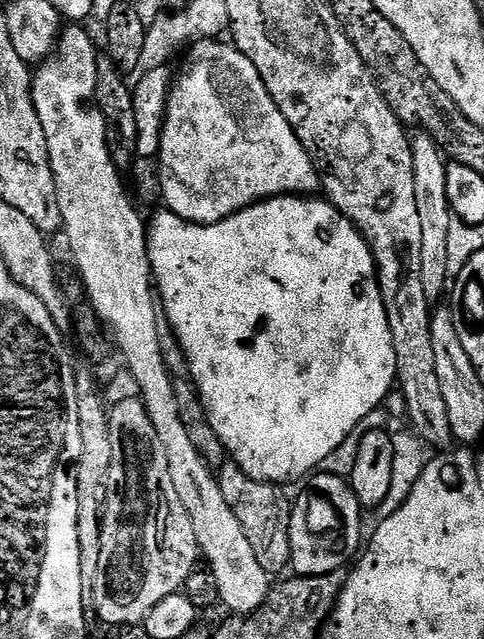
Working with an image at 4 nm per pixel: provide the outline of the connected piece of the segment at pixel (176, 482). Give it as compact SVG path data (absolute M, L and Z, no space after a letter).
M79 23L68 24L60 32L55 52L34 70L31 79L33 107L37 107L37 119L41 119L41 127L45 131L45 139L49 147L49 163L57 187L57 203L61 207L63 220L62 232L67 233L71 253L75 256L75 265L83 276L84 287L87 288L86 296L100 321L113 334L113 341L118 350L120 347L123 351L123 357L127 360L126 372L137 381L140 398L149 411L149 419L153 419L153 427L157 427L161 447L165 447L165 460L169 462L169 475L173 479L173 487L193 523L199 552L205 558L213 575L222 608L227 608L226 612L231 615L246 615L257 611L265 603L272 582L265 567L261 567L261 563L257 563L257 558L253 556L253 546L249 544L241 523L237 523L237 515L233 515L233 507L225 503L225 495L221 495L218 476L201 459L201 455L193 447L189 435L185 432L185 423L181 423L181 415L177 411L175 381L163 358L161 341L157 339L155 322L157 297L153 292L151 264L147 254L147 225L139 218L140 210L128 188L126 191L123 187L119 179L121 171L116 168L109 155L109 147L106 146L106 119L98 109L94 97L100 54L95 51L94 39L83 28L84 26Z

